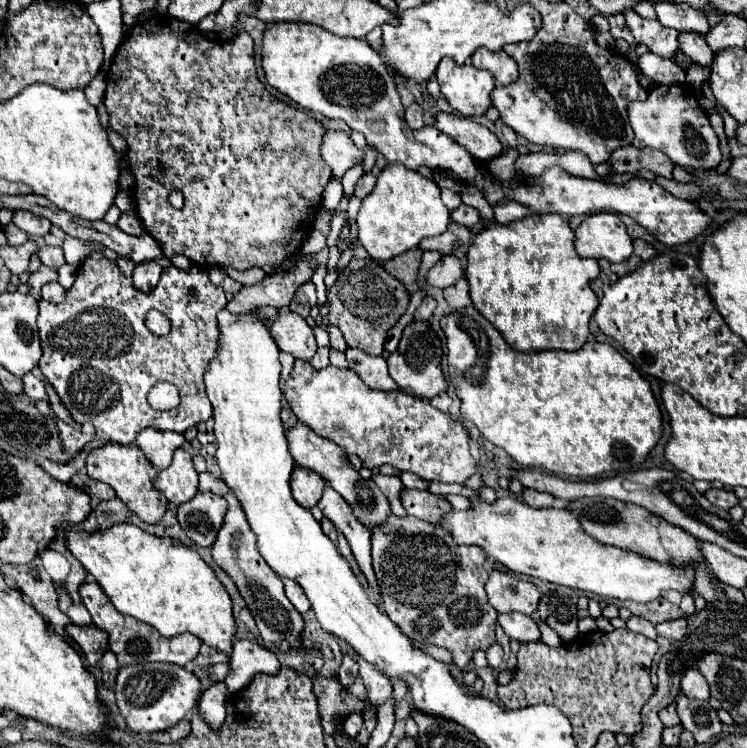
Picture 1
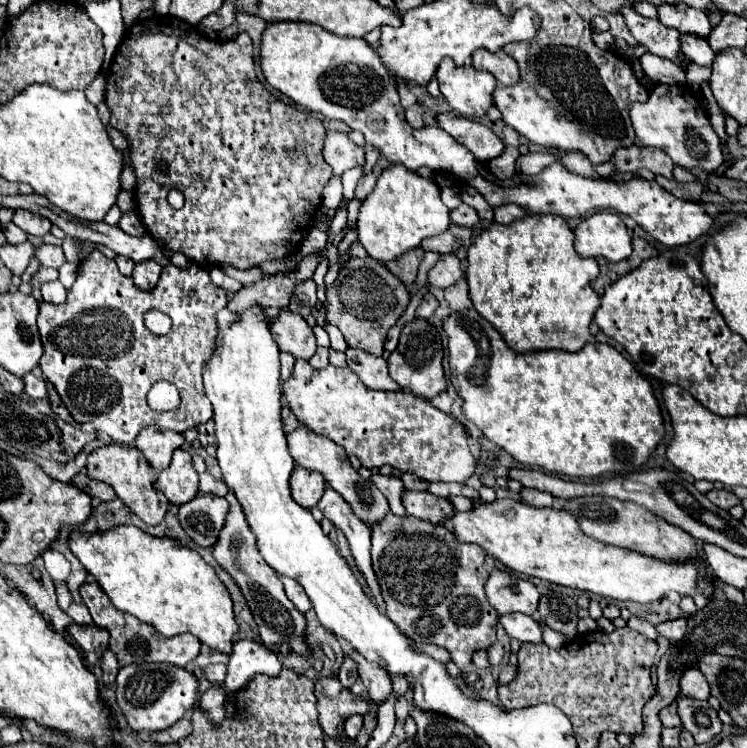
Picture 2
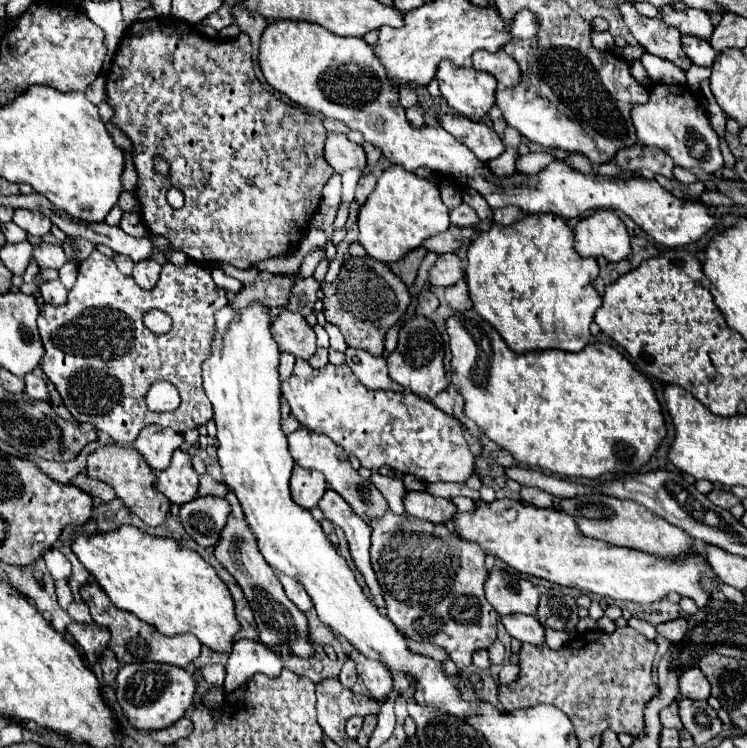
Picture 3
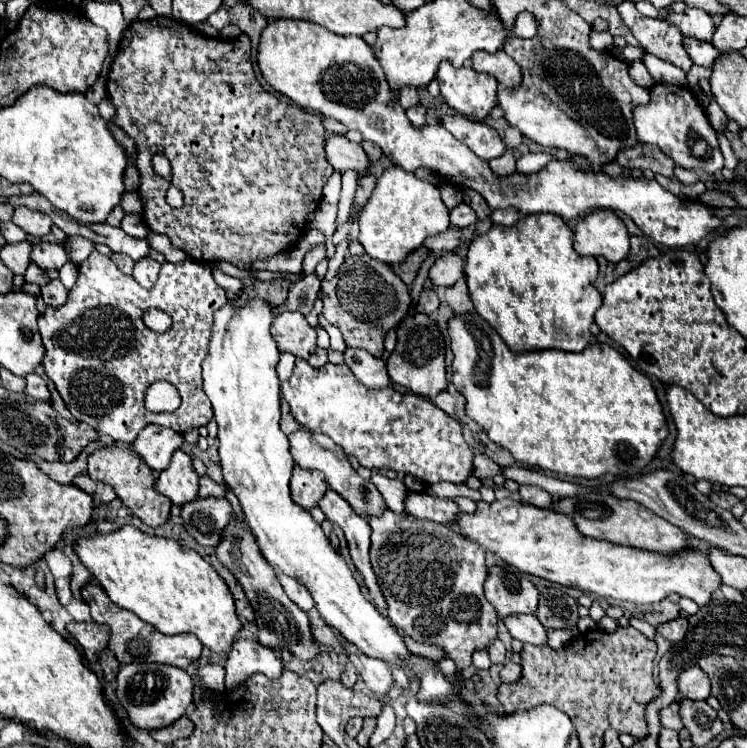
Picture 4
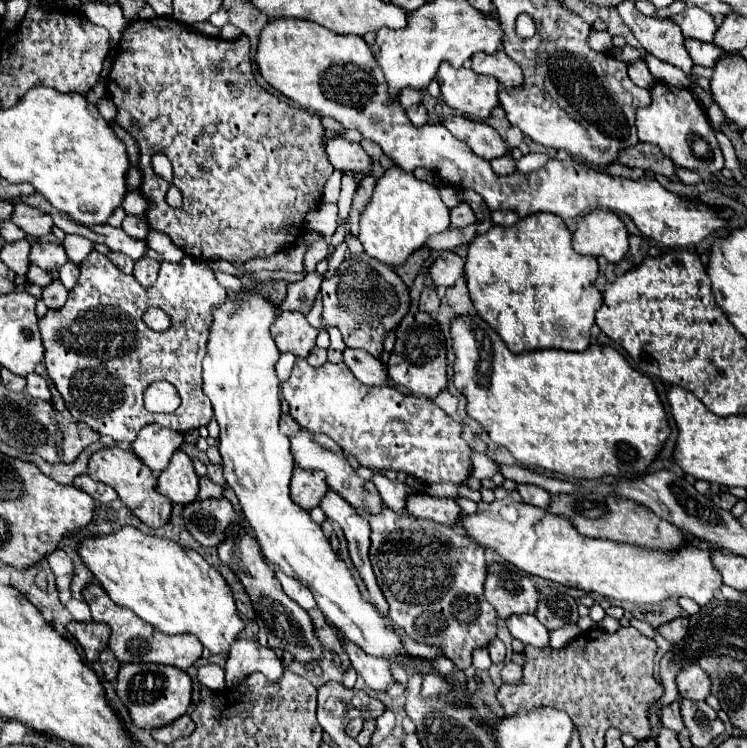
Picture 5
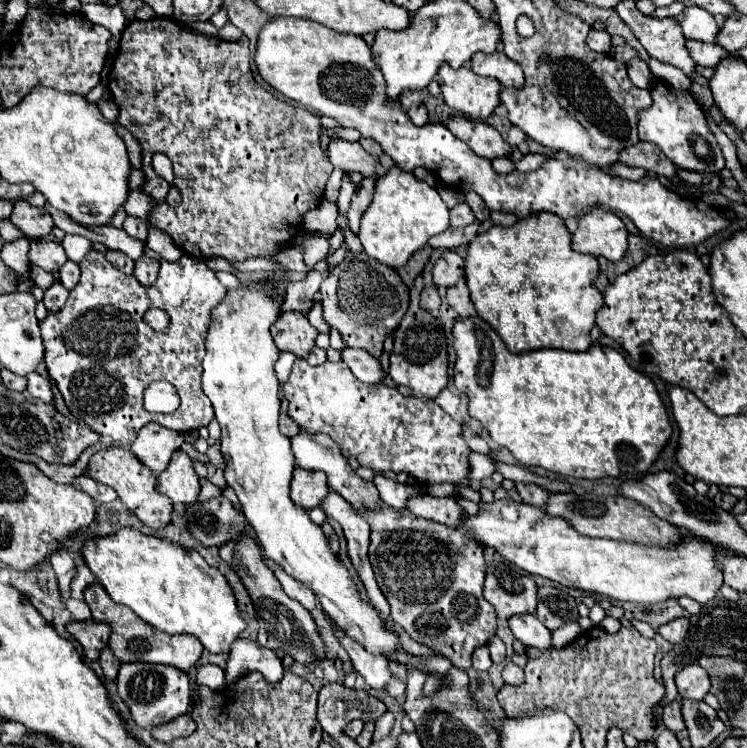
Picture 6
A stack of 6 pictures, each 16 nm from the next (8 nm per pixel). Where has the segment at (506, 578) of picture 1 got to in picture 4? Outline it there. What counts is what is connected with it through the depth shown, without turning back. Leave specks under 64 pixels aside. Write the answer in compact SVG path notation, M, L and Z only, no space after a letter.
M500 566L488 568L484 594L486 594L486 600L496 608L500 618L512 616L512 614L534 614L538 606L536 586L524 576L520 582L514 584L514 588L508 588L508 582Z

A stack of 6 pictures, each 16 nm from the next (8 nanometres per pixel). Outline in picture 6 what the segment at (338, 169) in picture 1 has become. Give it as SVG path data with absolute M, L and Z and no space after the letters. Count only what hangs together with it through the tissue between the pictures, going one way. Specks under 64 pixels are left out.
M332 140L330 142L330 162L336 168L342 168L344 172L354 170L360 172L364 178L376 176L378 158L368 154L358 142L346 142L346 140Z

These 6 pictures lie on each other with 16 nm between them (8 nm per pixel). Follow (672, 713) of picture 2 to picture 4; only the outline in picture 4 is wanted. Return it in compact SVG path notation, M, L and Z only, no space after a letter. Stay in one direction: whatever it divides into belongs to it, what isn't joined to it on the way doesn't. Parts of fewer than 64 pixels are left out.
M672 702L670 706L660 710L660 722L662 722L664 728L672 728L672 730L678 730L678 732L684 728L684 724L680 720L680 714L678 714L678 708L680 708L680 704Z

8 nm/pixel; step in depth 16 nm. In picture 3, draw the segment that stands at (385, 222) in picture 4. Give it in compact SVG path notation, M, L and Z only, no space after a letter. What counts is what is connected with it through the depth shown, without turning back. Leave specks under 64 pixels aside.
M390 166L378 178L378 184L364 208L360 208L358 226L358 242L364 246L368 256L380 262L398 262L406 252L418 248L428 236L444 232L450 226L450 220L448 208L440 200L440 192L432 182L422 180L400 166Z

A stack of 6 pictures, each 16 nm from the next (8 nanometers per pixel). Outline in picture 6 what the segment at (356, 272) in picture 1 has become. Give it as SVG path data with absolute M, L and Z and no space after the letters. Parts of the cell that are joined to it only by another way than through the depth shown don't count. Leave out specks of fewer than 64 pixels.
M346 252L344 260L320 284L324 320L336 328L350 348L362 348L370 356L380 358L384 340L396 330L408 310L408 288L398 272L384 266L364 252Z

